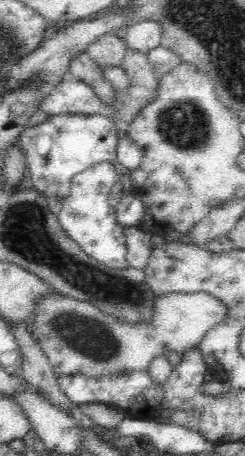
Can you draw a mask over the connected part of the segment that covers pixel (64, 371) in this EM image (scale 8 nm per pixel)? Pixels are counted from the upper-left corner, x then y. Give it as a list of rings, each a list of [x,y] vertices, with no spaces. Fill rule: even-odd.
[[[206,292],[169,293],[160,297],[156,296],[151,324],[142,322],[130,325],[128,322],[122,322],[118,318],[102,313],[102,310],[88,301],[78,301],[58,293],[50,294],[38,300],[36,304],[33,317],[33,337],[49,359],[54,373],[57,376],[84,374],[88,378],[103,378],[104,376],[113,378],[135,371],[149,373],[150,363],[154,358],[160,356],[168,358],[171,351],[182,357],[188,350],[199,347],[205,335],[215,325],[225,322],[229,316],[229,307],[221,303],[217,297]]]

